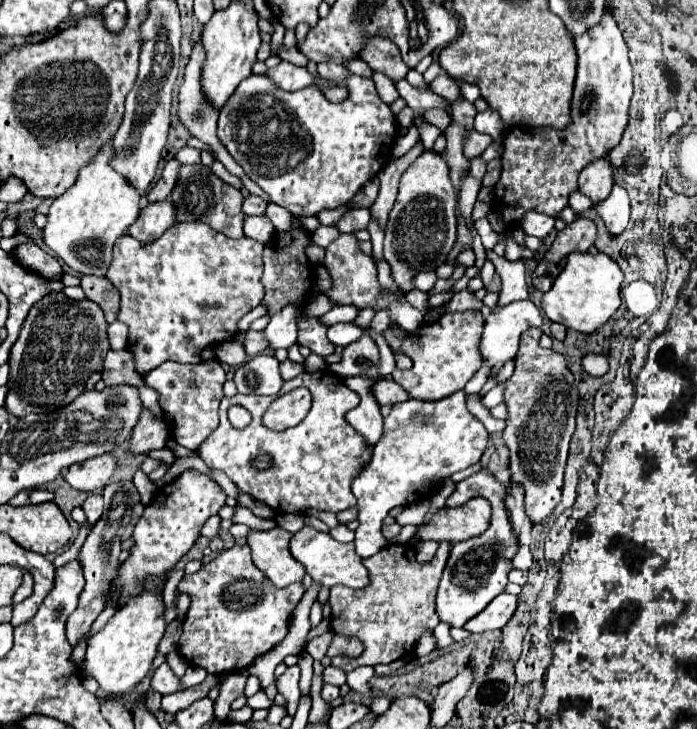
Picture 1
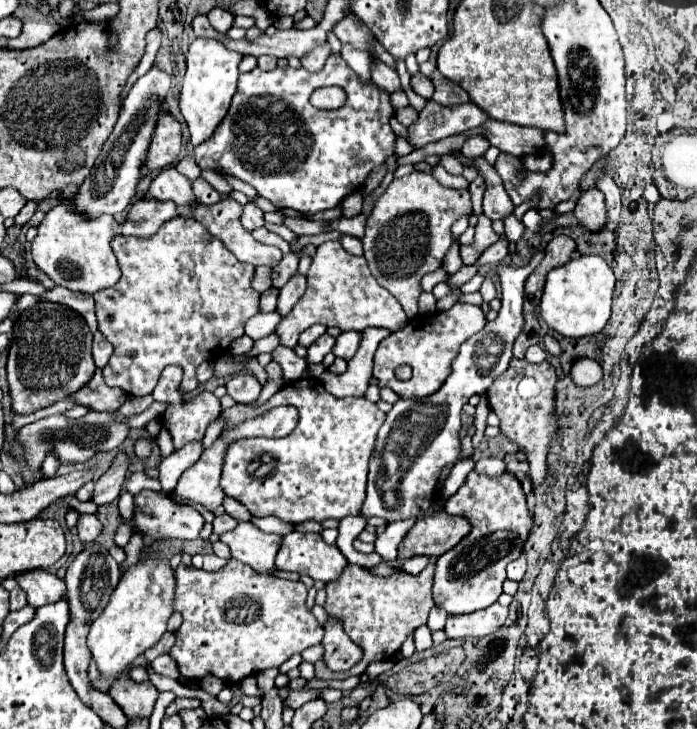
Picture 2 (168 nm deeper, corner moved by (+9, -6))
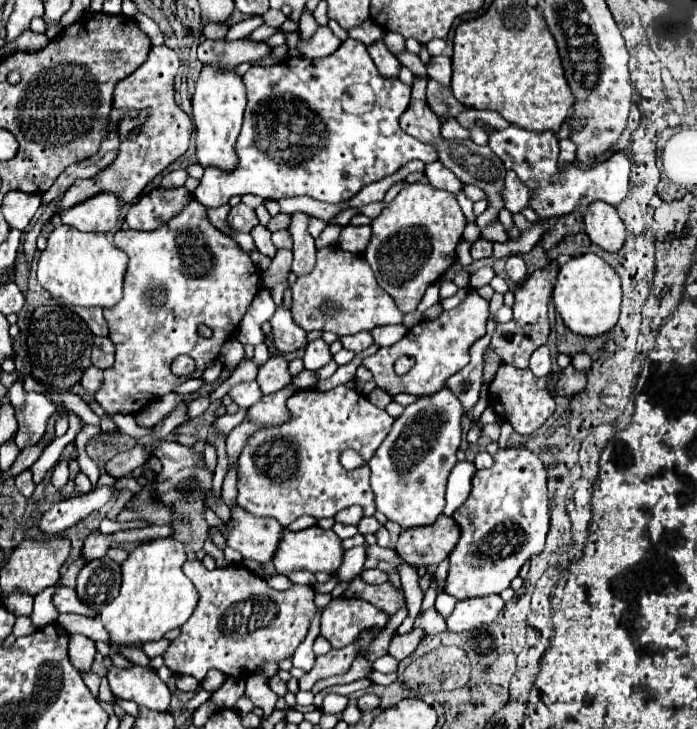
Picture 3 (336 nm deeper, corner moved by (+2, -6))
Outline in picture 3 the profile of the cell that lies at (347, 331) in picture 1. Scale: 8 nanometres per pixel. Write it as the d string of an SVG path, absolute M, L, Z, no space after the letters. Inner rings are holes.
M321 338L309 342L307 348L305 348L305 354L303 354L305 370L319 370L319 368L323 368L327 362L331 362L329 346L327 346Z

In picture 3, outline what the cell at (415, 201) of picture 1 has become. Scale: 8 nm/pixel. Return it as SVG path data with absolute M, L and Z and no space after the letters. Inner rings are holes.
M423 182L407 184L395 196L395 200L371 222L373 236L371 236L363 256L369 262L379 286L387 294L391 294L391 298L395 300L395 304L399 306L401 312L413 312L417 308L417 304L421 302L427 286L435 284L447 272L447 268L451 268L455 264L455 246L461 240L465 224L467 224L467 220L459 208L455 196L451 192L437 190L431 184L423 184Z

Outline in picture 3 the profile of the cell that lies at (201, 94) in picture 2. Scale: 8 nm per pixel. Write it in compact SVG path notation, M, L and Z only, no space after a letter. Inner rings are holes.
M203 66L203 72L197 80L197 90L193 94L193 124L195 124L195 142L197 142L197 162L203 168L219 168L225 172L235 170L237 154L235 142L243 124L245 112L245 86L241 76L233 70L221 72L213 66Z

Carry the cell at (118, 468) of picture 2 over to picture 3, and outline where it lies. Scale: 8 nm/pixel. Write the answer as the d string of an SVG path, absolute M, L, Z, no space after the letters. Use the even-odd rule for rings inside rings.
M103 486L85 496L55 502L39 520L39 530L45 532L47 536L63 536L67 528L81 522L93 510L99 510L101 506L105 506L109 498L111 498L111 488Z

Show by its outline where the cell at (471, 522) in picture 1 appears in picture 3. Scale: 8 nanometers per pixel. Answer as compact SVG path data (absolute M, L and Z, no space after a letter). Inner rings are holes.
M439 516L435 524L403 530L397 538L397 554L411 566L433 566L445 560L459 540L459 526L449 516Z

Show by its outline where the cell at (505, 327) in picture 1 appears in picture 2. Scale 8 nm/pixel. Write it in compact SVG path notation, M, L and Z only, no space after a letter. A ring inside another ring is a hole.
M538 250L528 266L512 268L500 266L500 310L496 320L488 322L478 334L460 346L460 354L452 364L452 374L446 384L420 400L398 400L386 414L386 420L376 436L376 446L370 458L368 492L360 514L364 518L382 516L387 522L424 516L430 508L430 496L436 492L436 480L444 466L454 464L460 456L460 412L472 394L486 392L494 378L498 378L512 358L512 344L524 330L522 296L528 274L542 260L544 250Z

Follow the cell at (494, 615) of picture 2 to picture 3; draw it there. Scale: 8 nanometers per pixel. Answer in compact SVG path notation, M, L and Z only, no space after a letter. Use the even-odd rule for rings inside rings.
M501 596L487 598L471 598L467 602L457 602L451 616L447 618L447 628L451 632L467 632L479 628L481 624L489 624L503 610L505 602Z

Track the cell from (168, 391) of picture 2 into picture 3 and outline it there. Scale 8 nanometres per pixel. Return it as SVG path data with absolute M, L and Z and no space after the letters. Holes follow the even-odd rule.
M179 356L175 362L173 362L173 372L177 374L177 376L189 376L193 370L195 370L195 362L191 360L191 358L187 358L187 356Z

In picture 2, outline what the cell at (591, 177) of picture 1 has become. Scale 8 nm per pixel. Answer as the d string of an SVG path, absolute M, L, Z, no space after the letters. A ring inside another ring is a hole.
M588 188L580 194L574 214L580 224L584 224L588 230L598 232L606 224L606 206L604 206L604 194L600 194L594 188Z

